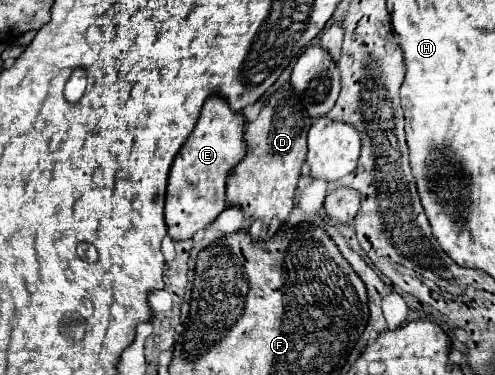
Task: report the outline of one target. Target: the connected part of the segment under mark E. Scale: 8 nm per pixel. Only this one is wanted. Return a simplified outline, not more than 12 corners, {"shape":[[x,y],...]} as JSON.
{"shape":[[213,94],[169,170],[165,222],[187,240],[225,210],[247,118]]}

